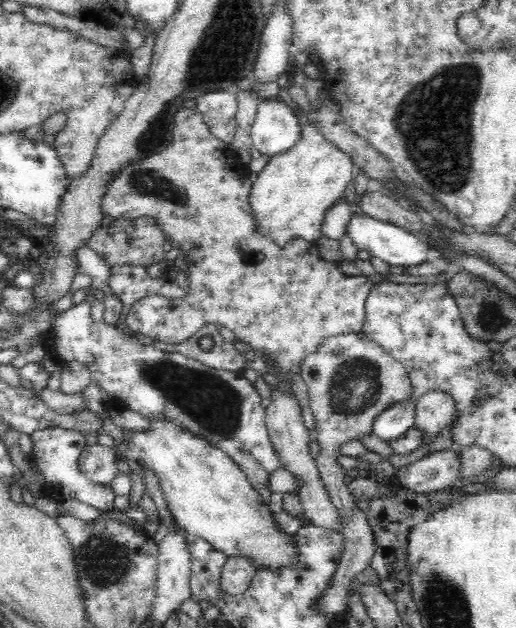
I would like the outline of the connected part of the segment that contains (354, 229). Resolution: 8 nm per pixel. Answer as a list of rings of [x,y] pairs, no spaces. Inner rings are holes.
[[[352,216],[348,226],[347,233],[354,240],[354,245],[358,250],[366,250],[372,256],[378,257],[382,262],[389,265],[403,265],[405,268],[414,267],[426,261],[429,244],[416,234],[406,231],[404,228],[398,227],[392,223],[386,223],[378,219],[364,216]]]

